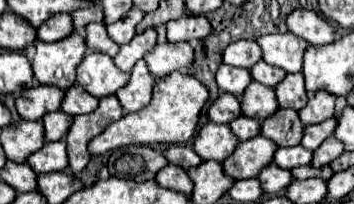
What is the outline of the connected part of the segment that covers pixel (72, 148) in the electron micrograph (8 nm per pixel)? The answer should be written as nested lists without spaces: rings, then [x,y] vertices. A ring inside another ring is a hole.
[[[114,95],[102,97],[100,105],[88,113],[74,117],[74,123],[68,129],[66,143],[68,143],[68,167],[72,173],[78,173],[86,167],[90,153],[86,149],[88,141],[102,133],[112,121],[122,117],[122,107]]]

